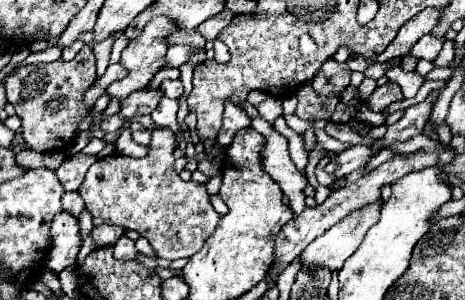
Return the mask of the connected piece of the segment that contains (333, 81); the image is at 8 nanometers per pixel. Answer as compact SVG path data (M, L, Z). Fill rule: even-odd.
M327 59L319 75L315 75L313 79L313 89L317 95L340 98L343 90L350 83L351 73L346 63Z

